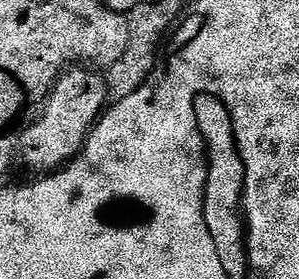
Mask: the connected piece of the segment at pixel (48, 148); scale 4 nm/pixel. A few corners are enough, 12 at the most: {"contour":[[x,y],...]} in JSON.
{"contour":[[69,67],[40,117],[18,160],[33,177],[84,151],[107,94],[101,73]]}

